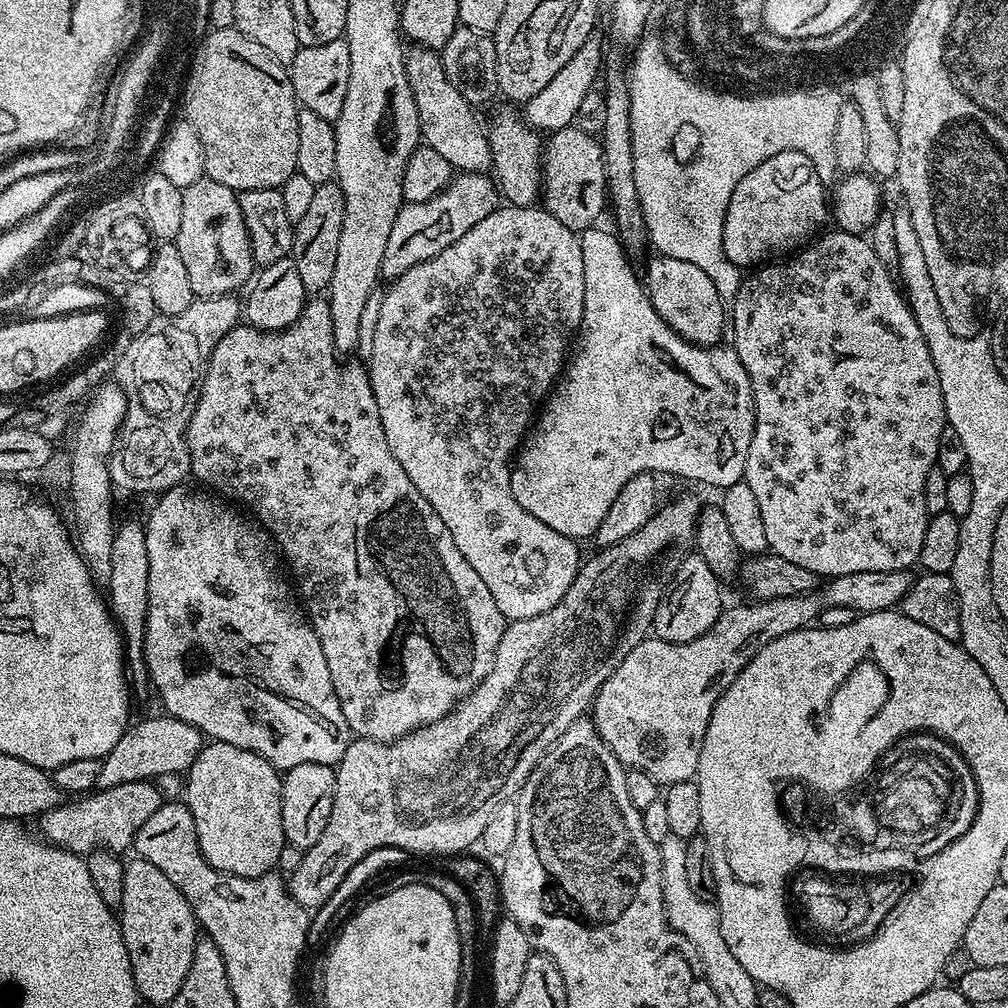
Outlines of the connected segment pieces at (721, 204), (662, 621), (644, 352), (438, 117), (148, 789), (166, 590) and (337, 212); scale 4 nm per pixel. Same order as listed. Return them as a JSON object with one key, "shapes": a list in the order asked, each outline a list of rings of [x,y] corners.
{"shapes":[[[[800,93],[795,96],[772,97],[765,100],[722,98],[720,102],[716,102],[718,104],[714,114],[716,118],[712,128],[708,128],[714,138],[708,138],[706,150],[698,150],[696,156],[680,154],[680,158],[674,158],[676,162],[672,160],[658,162],[660,164],[656,166],[658,170],[650,174],[644,174],[644,166],[642,166],[644,162],[638,160],[638,168],[634,168],[634,186],[638,186],[638,202],[642,206],[644,228],[648,232],[651,247],[656,247],[655,251],[661,256],[678,258],[682,262],[694,262],[694,266],[698,266],[698,270],[703,270],[710,277],[710,282],[714,282],[714,290],[718,290],[722,299],[725,302],[732,301],[740,289],[742,272],[734,262],[730,262],[730,258],[726,258],[724,223],[726,210],[730,206],[730,198],[738,182],[742,182],[742,178],[746,178],[746,174],[750,174],[754,166],[762,166],[766,158],[774,158],[774,154],[801,152],[812,159],[818,170],[818,178],[822,178],[825,186],[831,185],[838,176],[836,131],[843,103],[844,100],[840,94],[832,95],[831,93]]],[[[689,554],[678,566],[668,582],[668,587],[664,589],[664,597],[658,602],[658,610],[654,614],[651,627],[655,639],[681,644],[694,642],[694,638],[706,634],[706,630],[710,630],[710,626],[718,622],[722,611],[720,584],[721,577],[714,570],[710,570],[710,566],[706,566],[701,556]]],[[[593,226],[582,233],[580,249],[582,250],[582,274],[586,278],[586,298],[584,313],[580,319],[578,335],[570,352],[570,359],[565,363],[550,395],[543,401],[530,431],[527,433],[528,444],[523,449],[524,456],[517,455],[512,469],[512,489],[514,498],[518,498],[518,506],[522,506],[538,522],[546,522],[550,530],[558,530],[558,534],[566,534],[573,538],[591,537],[606,518],[606,510],[614,506],[614,498],[618,498],[618,490],[634,478],[639,472],[669,472],[672,476],[681,476],[684,480],[697,480],[700,484],[713,484],[717,490],[723,490],[741,483],[746,470],[746,454],[750,454],[750,438],[754,438],[756,425],[756,407],[752,397],[750,378],[746,374],[746,366],[742,366],[742,358],[738,358],[735,348],[731,346],[701,346],[683,340],[668,323],[654,310],[652,299],[649,298],[645,285],[636,277],[632,269],[629,253],[624,251],[620,237],[615,231]]],[[[412,46],[407,49],[404,65],[406,66],[406,78],[410,82],[410,90],[414,90],[414,106],[418,106],[418,122],[420,123],[420,135],[423,143],[429,148],[438,150],[446,162],[450,162],[453,169],[460,172],[482,172],[487,173],[492,168],[492,147],[488,141],[488,133],[485,125],[480,125],[476,117],[477,109],[462,98],[462,94],[446,78],[446,70],[440,61],[440,52],[434,48],[422,48]]],[[[151,779],[125,782],[109,789],[93,791],[81,795],[71,802],[58,805],[54,810],[39,817],[39,835],[49,844],[57,848],[65,848],[68,852],[87,854],[97,850],[124,854],[133,847],[136,832],[158,810],[162,803],[160,792]]],[[[188,487],[171,488],[169,492],[159,493],[157,500],[160,501],[153,506],[152,513],[149,514],[148,520],[146,519],[144,530],[146,554],[150,554],[150,606],[146,614],[144,661],[148,667],[151,687],[154,692],[156,688],[161,702],[164,703],[163,711],[176,720],[194,726],[213,741],[238,746],[242,750],[250,750],[266,758],[277,770],[302,766],[302,762],[318,762],[333,766],[339,764],[342,754],[346,754],[346,746],[354,739],[354,733],[348,727],[346,714],[342,714],[342,706],[338,706],[338,694],[334,694],[334,682],[326,666],[326,654],[322,654],[322,642],[318,642],[318,634],[314,634],[293,589],[292,592],[288,589],[289,581],[282,571],[282,560],[277,549],[273,547],[269,537],[263,531],[255,527],[252,529],[238,513],[231,512],[227,508],[229,507],[227,503],[221,502],[207,491],[195,492],[194,489]]],[[[318,184],[314,198],[310,201],[306,215],[295,221],[292,233],[292,254],[290,259],[298,266],[305,293],[320,294],[334,278],[334,266],[338,263],[338,238],[342,238],[344,217],[344,195],[339,184]]]]}

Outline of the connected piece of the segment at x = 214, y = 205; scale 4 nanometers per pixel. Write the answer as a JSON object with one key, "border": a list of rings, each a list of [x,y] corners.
{"border":[[[202,178],[183,189],[183,194],[182,226],[174,243],[178,246],[178,254],[182,254],[193,293],[200,298],[239,293],[239,288],[243,289],[253,279],[254,265],[237,193]]]}

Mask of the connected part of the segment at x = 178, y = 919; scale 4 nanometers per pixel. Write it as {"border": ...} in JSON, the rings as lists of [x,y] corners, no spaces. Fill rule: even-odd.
{"border":[[[132,858],[124,865],[118,923],[130,958],[137,997],[143,1003],[145,1000],[156,1006],[170,1002],[178,990],[182,990],[182,982],[186,982],[198,939],[198,925],[190,910],[190,902],[182,898],[182,890],[178,890],[178,886],[174,886],[154,862]]]}

